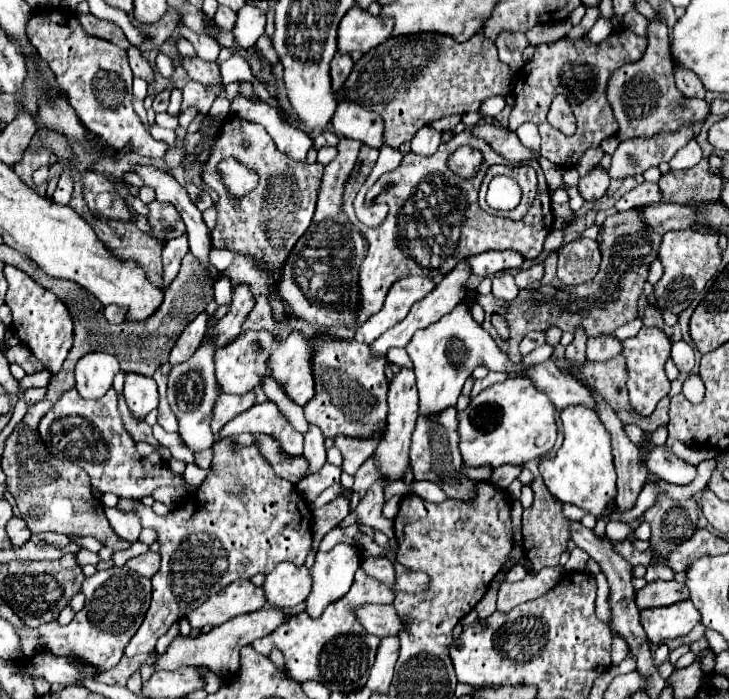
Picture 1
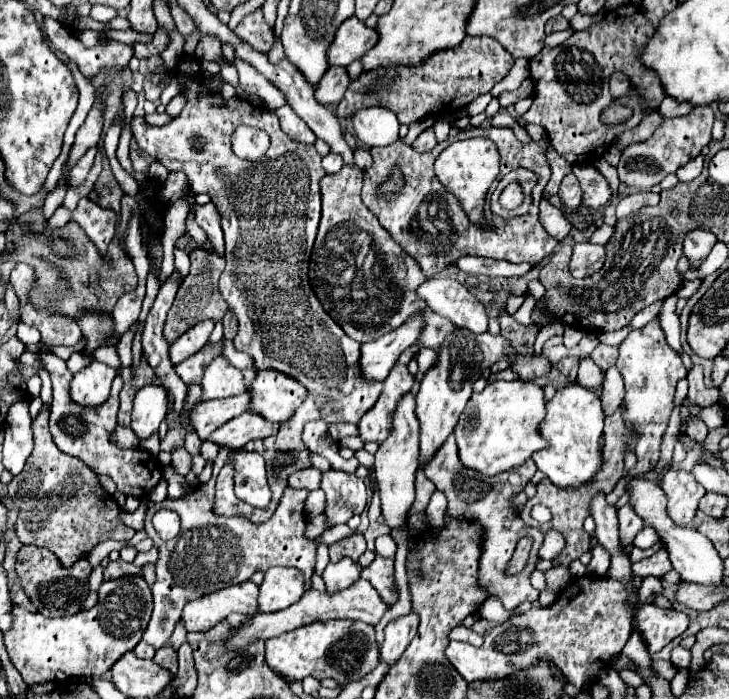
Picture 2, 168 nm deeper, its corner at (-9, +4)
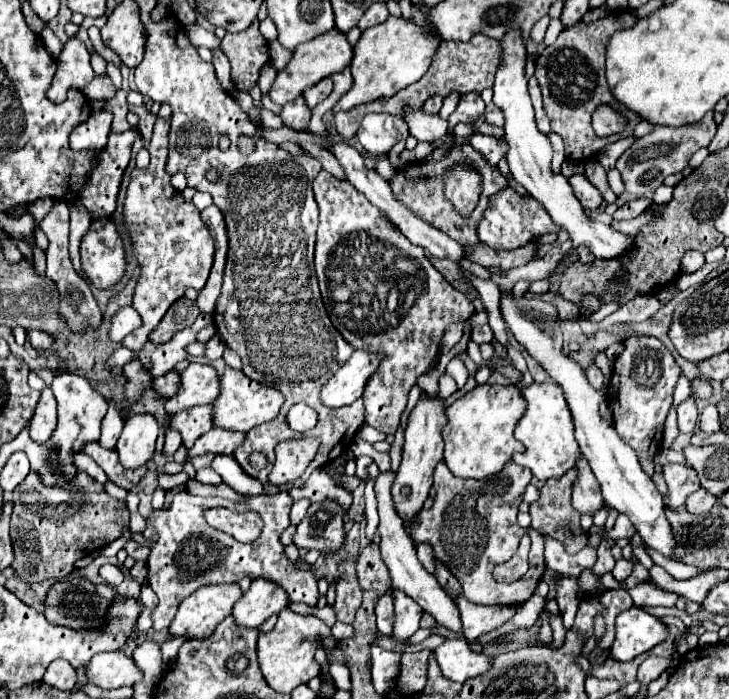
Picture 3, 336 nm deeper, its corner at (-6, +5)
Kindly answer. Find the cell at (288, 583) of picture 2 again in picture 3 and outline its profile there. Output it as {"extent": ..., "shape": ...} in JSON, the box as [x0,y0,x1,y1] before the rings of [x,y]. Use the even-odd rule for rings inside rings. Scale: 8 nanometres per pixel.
{"extent":[232,580,288,628],"shape":[[[254,580],[250,590],[234,604],[232,618],[242,628],[260,628],[264,620],[278,614],[288,604],[288,594],[274,582]]]}

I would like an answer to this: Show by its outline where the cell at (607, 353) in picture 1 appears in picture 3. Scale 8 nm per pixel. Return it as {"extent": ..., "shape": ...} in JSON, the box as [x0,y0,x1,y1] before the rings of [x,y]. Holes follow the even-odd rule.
{"extent":[586,364,604,390],"shape":[[[590,364],[590,368],[586,370],[586,376],[588,376],[588,382],[590,382],[592,388],[596,388],[596,390],[604,388],[604,376],[602,376],[602,372],[594,364]]]}

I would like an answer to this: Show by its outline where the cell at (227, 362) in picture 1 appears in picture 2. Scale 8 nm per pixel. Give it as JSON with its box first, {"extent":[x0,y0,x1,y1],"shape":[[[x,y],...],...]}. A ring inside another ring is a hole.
{"extent":[201,355,247,401],"shape":[[[223,355],[215,357],[211,361],[211,365],[205,369],[201,385],[203,385],[203,401],[215,399],[215,397],[219,397],[219,399],[233,397],[247,389],[241,369],[233,367],[227,361],[227,357],[223,357]]]}

